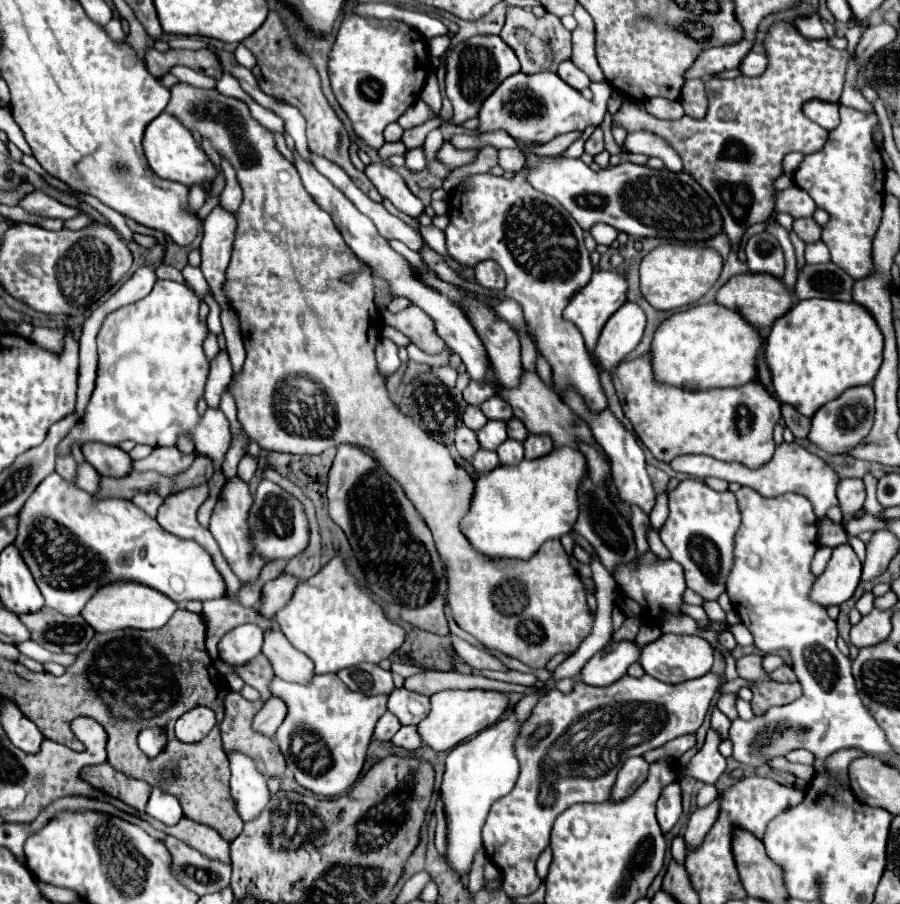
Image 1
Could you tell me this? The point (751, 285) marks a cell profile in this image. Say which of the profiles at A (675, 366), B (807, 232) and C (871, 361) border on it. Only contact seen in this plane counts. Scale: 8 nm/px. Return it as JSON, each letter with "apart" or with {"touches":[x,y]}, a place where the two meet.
{"A":{"touches":[739,315]},"B":"apart","C":{"touches":[781,315]}}

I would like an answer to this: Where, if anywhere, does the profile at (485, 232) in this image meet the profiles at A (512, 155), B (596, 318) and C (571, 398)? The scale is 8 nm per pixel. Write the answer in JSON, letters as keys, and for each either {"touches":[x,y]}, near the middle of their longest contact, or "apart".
{"A":{"touches":[523,164]},"B":{"touches":[574,323]},"C":{"touches":[583,398]}}

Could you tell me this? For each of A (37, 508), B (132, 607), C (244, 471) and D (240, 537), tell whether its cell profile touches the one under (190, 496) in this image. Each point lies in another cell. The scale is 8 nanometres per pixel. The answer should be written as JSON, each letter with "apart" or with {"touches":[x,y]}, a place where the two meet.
{"A":{"touches":[200,546]},"B":"apart","C":"apart","D":{"touches":[223,556]}}

